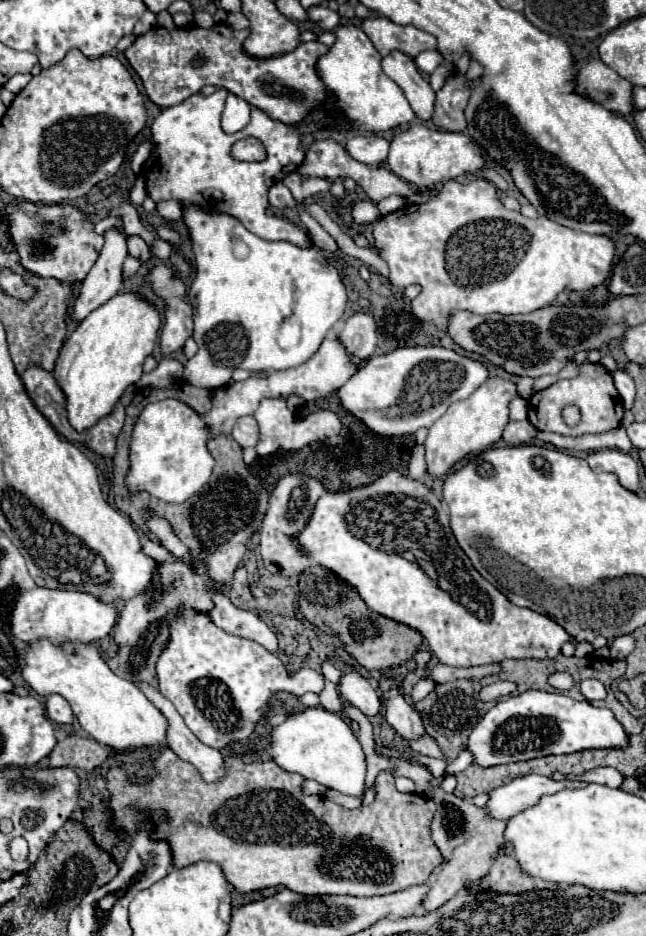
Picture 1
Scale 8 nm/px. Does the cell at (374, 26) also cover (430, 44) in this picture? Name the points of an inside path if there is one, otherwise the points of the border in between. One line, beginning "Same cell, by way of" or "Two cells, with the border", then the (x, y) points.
Same cell, by way of (378, 26), (410, 42)

